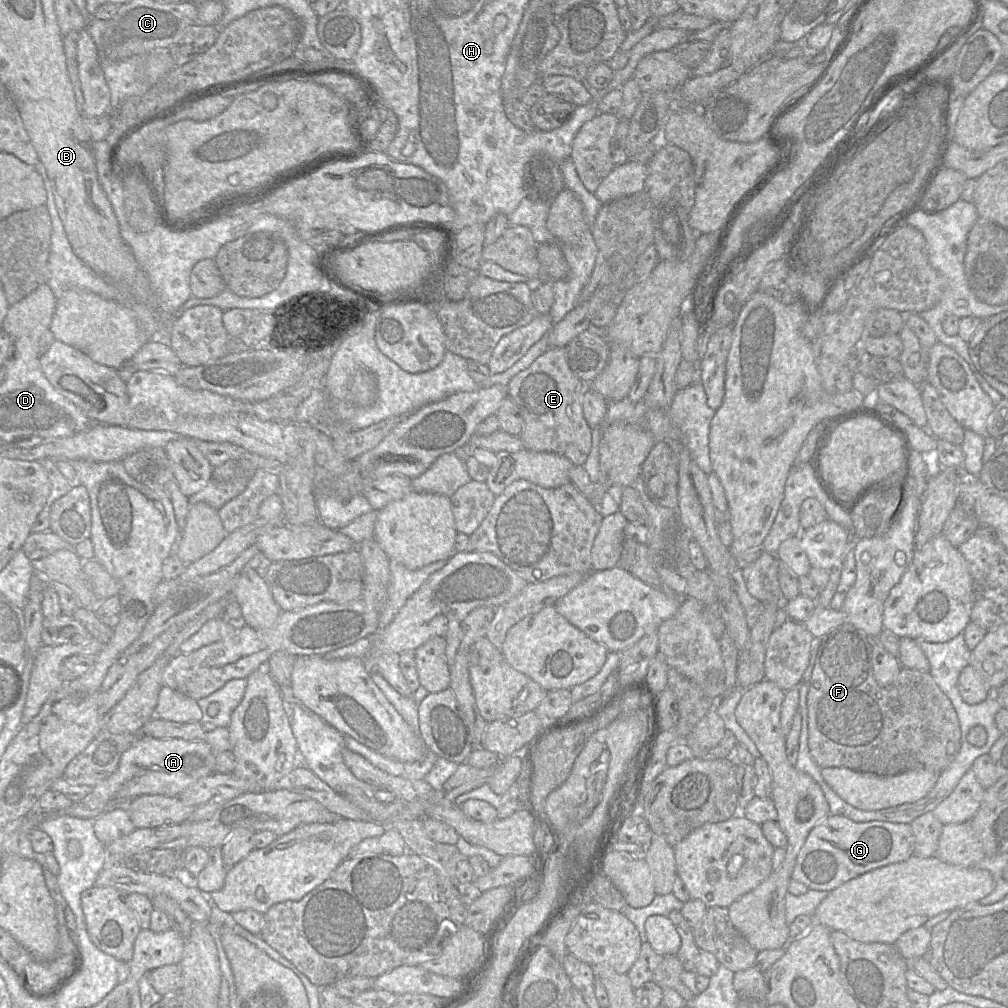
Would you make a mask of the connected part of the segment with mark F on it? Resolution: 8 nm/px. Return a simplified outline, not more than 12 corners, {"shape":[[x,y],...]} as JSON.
{"shape":[[819,639],[807,693],[820,767],[942,772],[961,748],[930,673],[880,686],[878,643]]}

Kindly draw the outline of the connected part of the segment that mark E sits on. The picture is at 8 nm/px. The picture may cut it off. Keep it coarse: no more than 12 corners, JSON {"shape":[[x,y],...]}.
{"shape":[[566,347],[511,378],[525,449],[583,466],[588,385]]}

